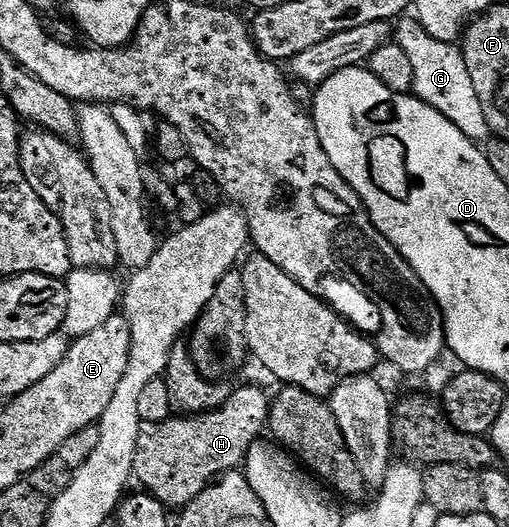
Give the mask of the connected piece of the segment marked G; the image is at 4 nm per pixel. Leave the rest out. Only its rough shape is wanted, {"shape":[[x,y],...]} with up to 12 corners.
{"shape":[[417,17],[396,22],[415,98],[464,136],[491,137],[468,64]]}

